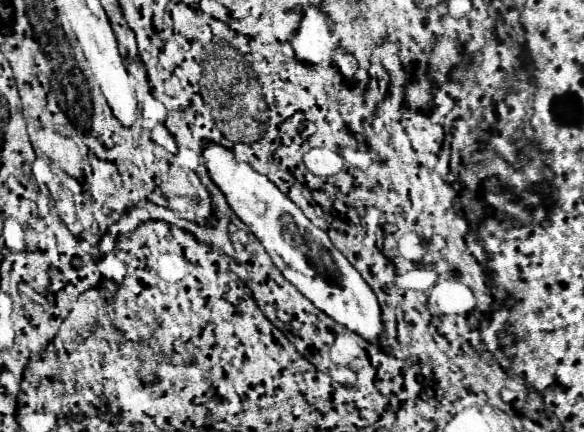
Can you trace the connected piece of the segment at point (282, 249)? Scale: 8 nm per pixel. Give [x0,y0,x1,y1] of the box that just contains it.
[206,142,382,340]

